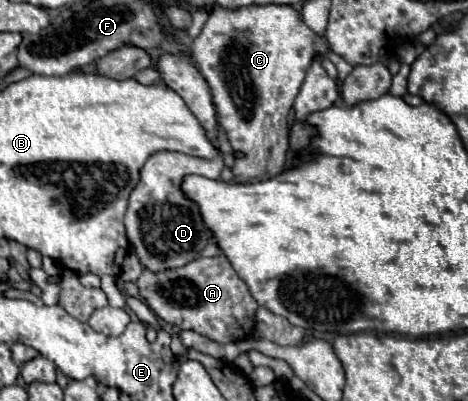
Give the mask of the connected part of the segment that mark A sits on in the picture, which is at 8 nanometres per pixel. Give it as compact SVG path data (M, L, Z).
M224 255L198 257L198 261L192 261L182 269L170 269L170 273L146 273L144 269L136 285L140 289L140 297L160 319L178 325L180 329L196 331L210 341L242 341L254 327L258 303Z

